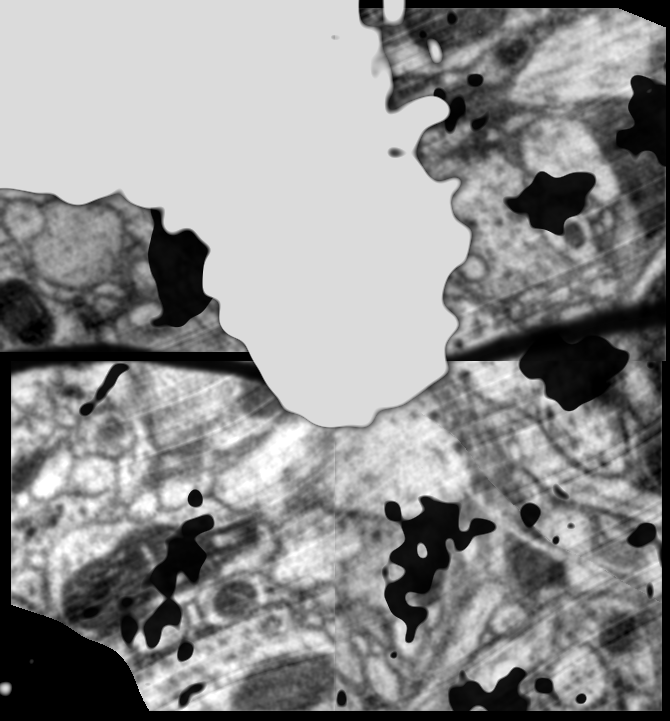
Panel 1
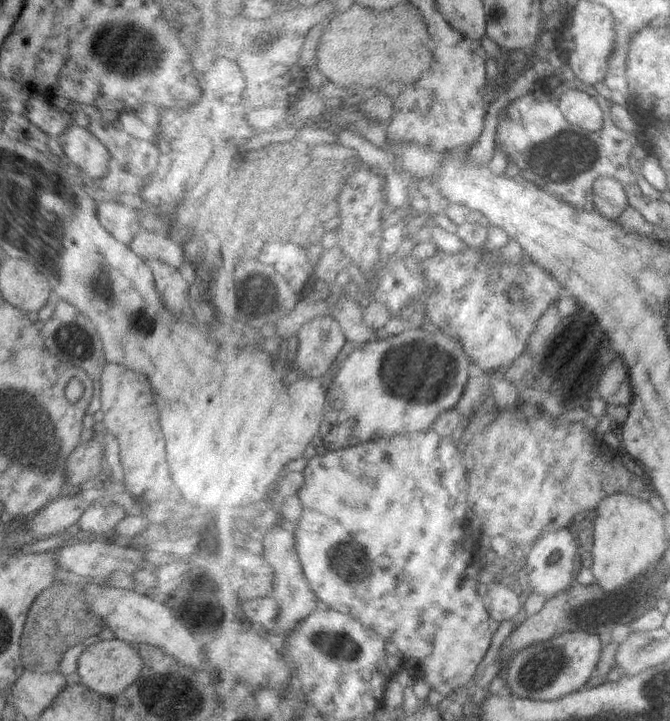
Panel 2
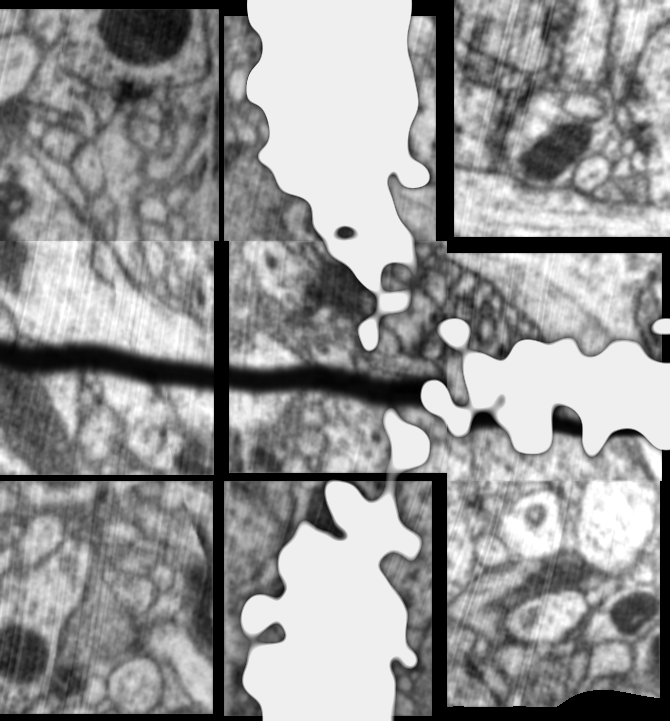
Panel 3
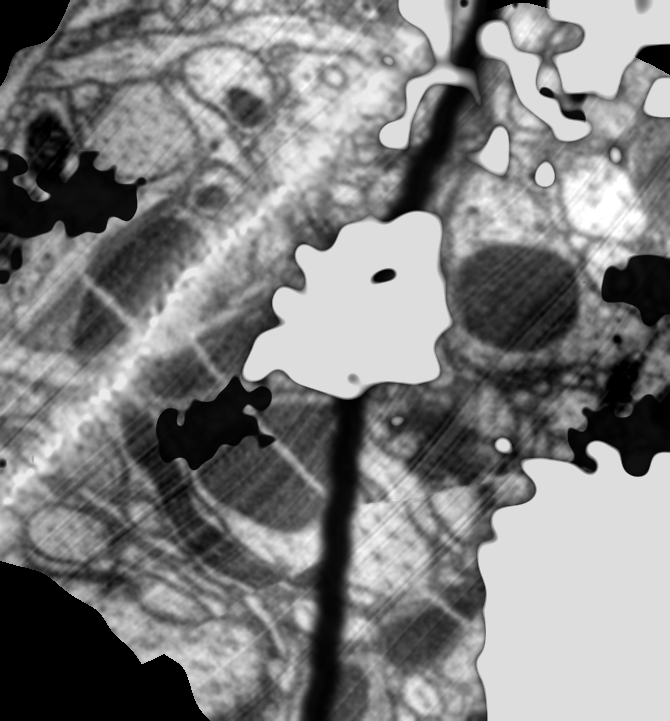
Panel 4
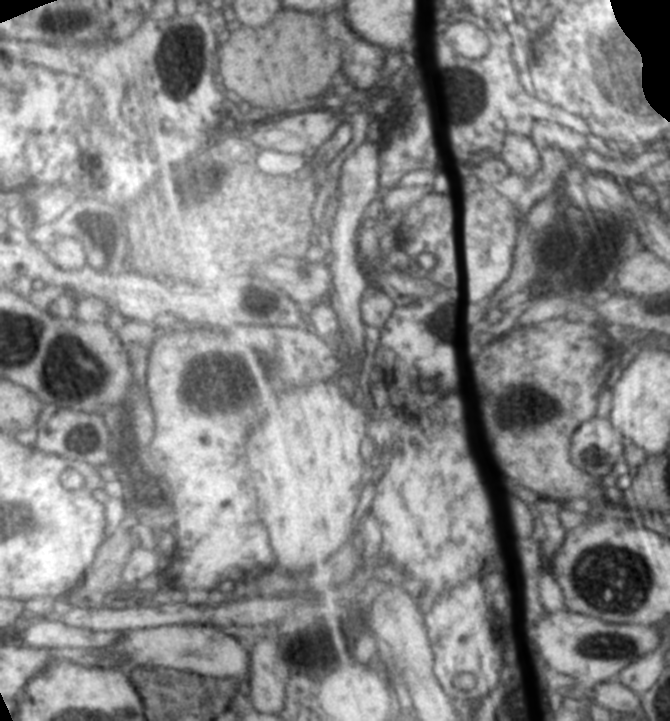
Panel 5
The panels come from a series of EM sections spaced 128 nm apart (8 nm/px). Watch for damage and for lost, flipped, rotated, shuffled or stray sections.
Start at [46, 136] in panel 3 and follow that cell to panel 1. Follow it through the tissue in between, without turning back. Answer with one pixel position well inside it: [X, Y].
[52, 477]

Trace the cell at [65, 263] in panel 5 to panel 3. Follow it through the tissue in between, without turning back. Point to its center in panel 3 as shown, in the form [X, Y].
[90, 167]

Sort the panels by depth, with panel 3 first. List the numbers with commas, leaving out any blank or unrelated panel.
3, 2, 1, 5, 4

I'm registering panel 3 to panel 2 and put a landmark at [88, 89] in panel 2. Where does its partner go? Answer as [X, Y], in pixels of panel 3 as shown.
[106, 69]

